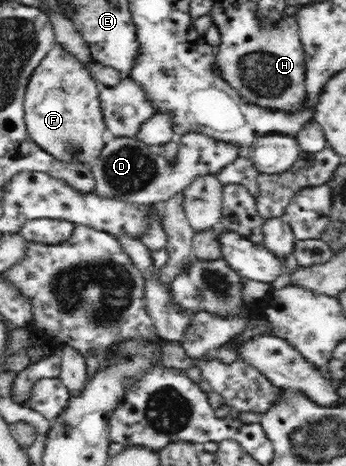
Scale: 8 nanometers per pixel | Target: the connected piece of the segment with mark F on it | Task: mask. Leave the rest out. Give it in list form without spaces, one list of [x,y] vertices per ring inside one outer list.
[[[60,44],[47,53],[39,63],[39,67],[33,69],[35,73],[29,77],[25,89],[23,107],[24,122],[28,136],[43,151],[51,154],[55,159],[65,163],[93,163],[99,157],[100,151],[106,144],[103,141],[103,115],[99,107],[99,92],[97,91],[96,80],[87,69],[70,52],[67,52]]]

